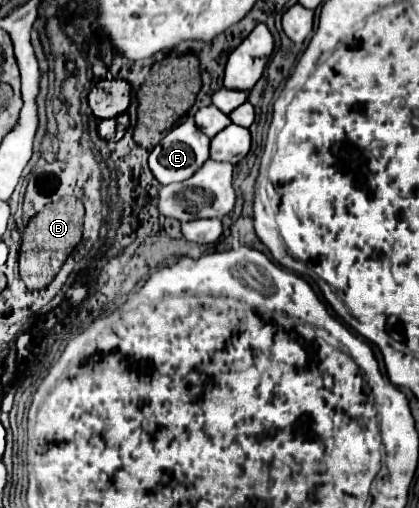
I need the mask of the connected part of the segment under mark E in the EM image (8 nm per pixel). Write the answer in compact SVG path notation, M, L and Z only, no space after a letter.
M188 117L184 123L180 123L178 127L174 127L150 153L148 165L150 171L154 173L154 177L162 183L162 185L170 185L176 181L184 181L190 179L208 159L210 159L210 139L196 127L194 119Z

